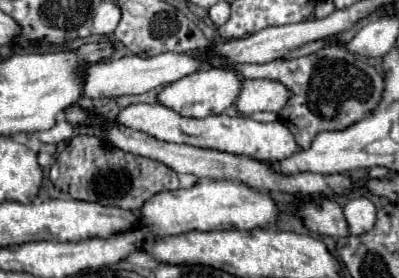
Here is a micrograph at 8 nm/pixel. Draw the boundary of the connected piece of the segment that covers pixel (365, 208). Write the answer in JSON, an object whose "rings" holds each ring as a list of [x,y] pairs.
{"rings":[[[356,197],[344,205],[344,217],[348,221],[350,235],[362,235],[374,227],[376,207],[368,197]]]}

